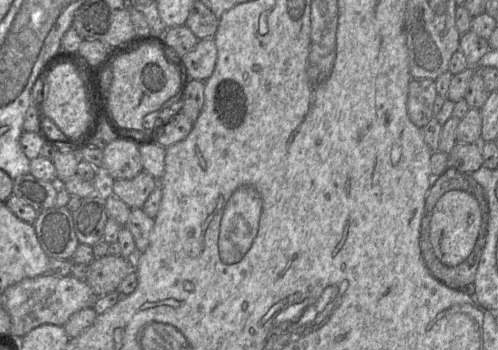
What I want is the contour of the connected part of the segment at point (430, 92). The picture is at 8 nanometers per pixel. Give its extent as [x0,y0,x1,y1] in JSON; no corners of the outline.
[407,78,438,127]

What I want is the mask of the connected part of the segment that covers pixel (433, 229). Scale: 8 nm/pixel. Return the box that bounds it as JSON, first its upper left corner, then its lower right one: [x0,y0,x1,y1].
[430,190,481,266]

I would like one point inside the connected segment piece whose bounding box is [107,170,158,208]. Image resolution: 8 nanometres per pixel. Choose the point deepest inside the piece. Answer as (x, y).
(134, 192)

